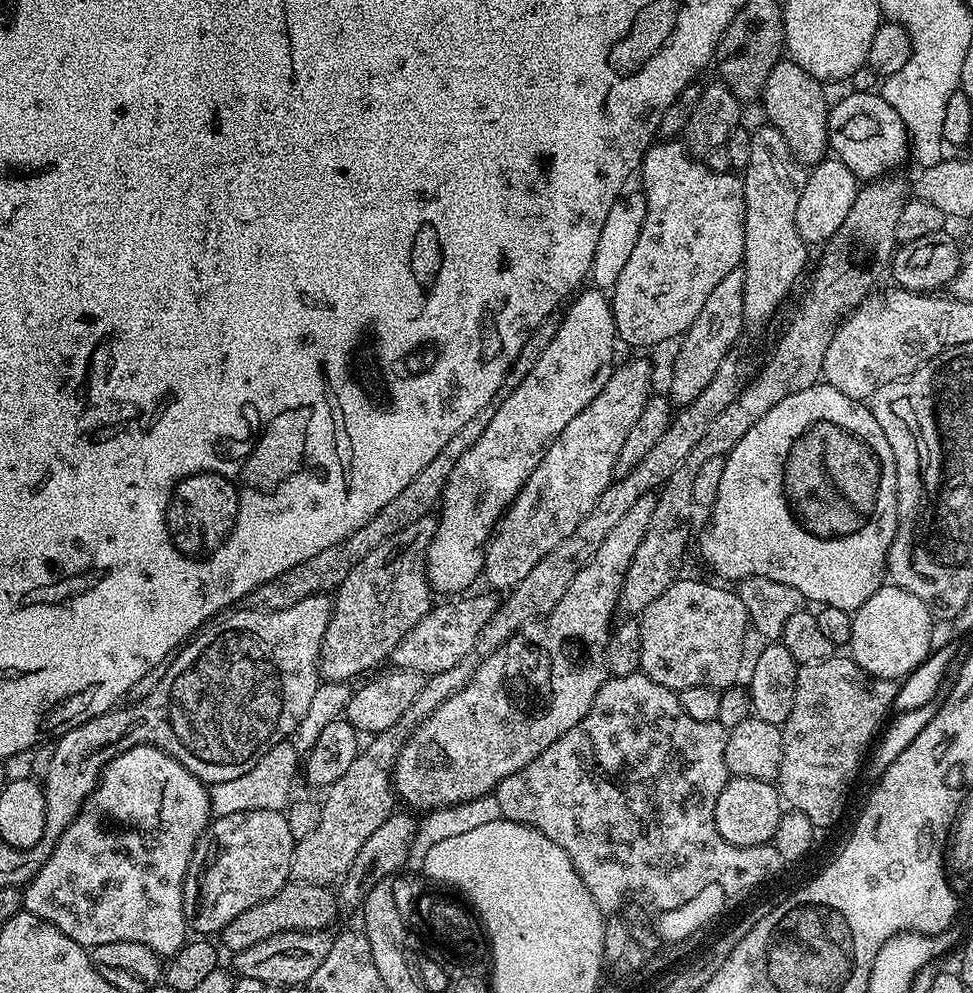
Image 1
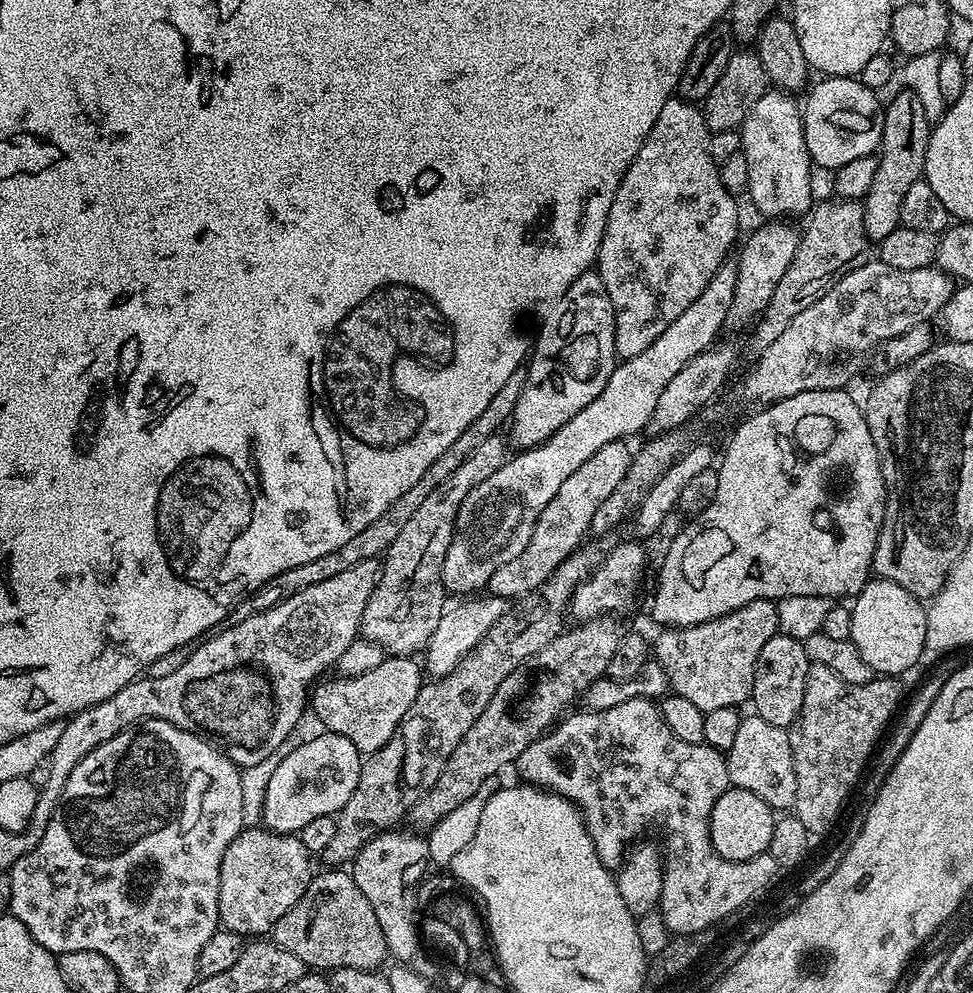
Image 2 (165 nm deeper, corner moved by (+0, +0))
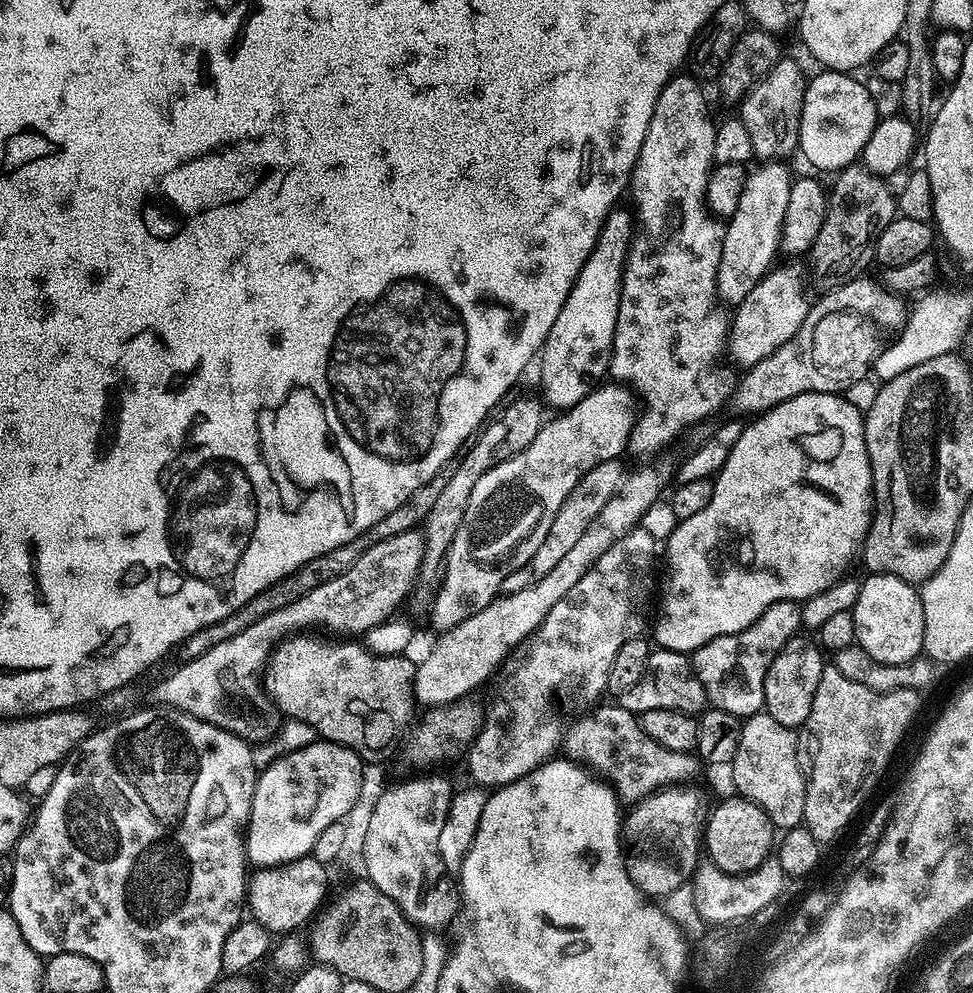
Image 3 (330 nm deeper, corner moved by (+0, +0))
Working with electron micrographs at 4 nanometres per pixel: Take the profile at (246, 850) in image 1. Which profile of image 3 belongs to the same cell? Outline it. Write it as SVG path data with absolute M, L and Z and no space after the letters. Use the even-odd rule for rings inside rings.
M311 854L303 856L301 860L293 860L290 864L263 869L246 888L246 908L247 911L248 908L252 911L249 912L251 919L266 926L266 930L273 934L292 934L300 930L312 915L315 917L321 911L325 903L328 872L329 869L322 862L315 860Z

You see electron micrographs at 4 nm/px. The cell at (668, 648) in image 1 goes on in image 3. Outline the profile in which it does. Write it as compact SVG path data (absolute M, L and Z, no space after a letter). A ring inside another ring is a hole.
M795 600L774 602L758 619L738 634L719 636L697 652L691 653L692 668L698 682L702 682L707 703L721 708L737 718L747 718L761 711L764 706L764 679L770 662L790 642L790 638L801 631L801 605Z

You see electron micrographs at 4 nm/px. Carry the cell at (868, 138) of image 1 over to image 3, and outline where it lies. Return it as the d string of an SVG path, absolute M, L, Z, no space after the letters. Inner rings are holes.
M831 70L820 72L808 80L804 92L798 150L816 169L835 173L859 159L876 128L880 113L869 90L854 78L855 75Z

